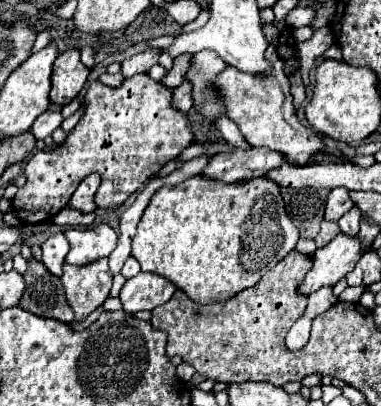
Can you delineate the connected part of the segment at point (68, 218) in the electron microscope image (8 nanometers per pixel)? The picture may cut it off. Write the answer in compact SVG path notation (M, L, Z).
M66 207L54 219L56 219L56 225L90 225L94 221L94 213L86 215L86 213Z

